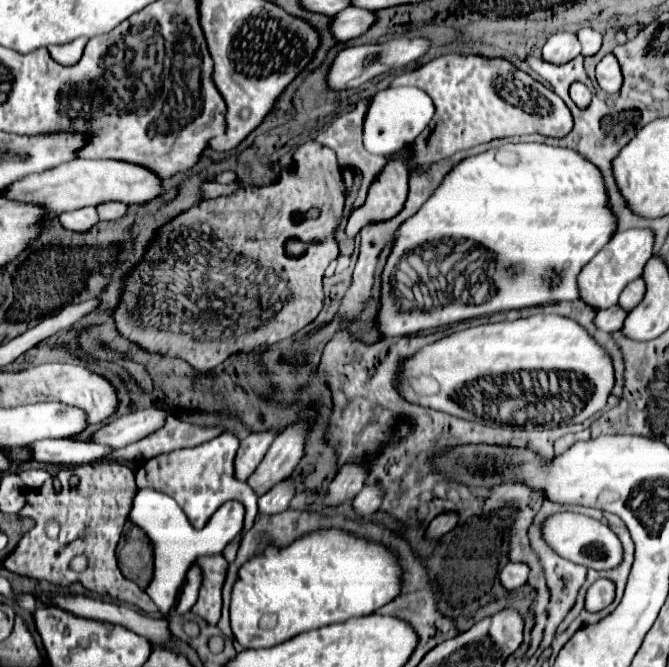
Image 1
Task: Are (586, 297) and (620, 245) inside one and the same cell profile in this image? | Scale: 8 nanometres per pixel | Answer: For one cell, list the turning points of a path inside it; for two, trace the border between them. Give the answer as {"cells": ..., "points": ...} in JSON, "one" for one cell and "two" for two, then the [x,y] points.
{"cells":"one","points":[[620,280]]}

